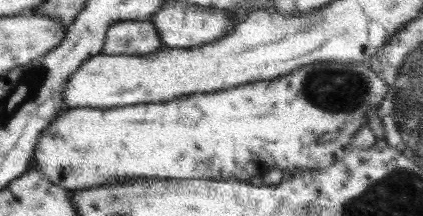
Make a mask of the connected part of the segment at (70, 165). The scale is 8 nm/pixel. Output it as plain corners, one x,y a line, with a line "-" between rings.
368,61
361,62
313,62
293,70
291,74
285,74
279,78
245,83
225,90
211,91
211,93
196,93
185,98
174,99
159,103
148,103
141,105
123,106
113,109
89,109
89,108
64,108
54,122
51,122
41,137
38,138
33,150
35,166
49,181
70,191
83,190
100,185
113,185
123,183
125,179
132,177
158,177
167,179
237,179
240,181
250,180
255,175
262,175
267,171
277,168
283,171
303,172
304,170
324,170
335,162
341,161
345,153
351,150
350,143
357,130
368,125
370,116
376,114
376,109
387,94
387,84
379,74
371,70

